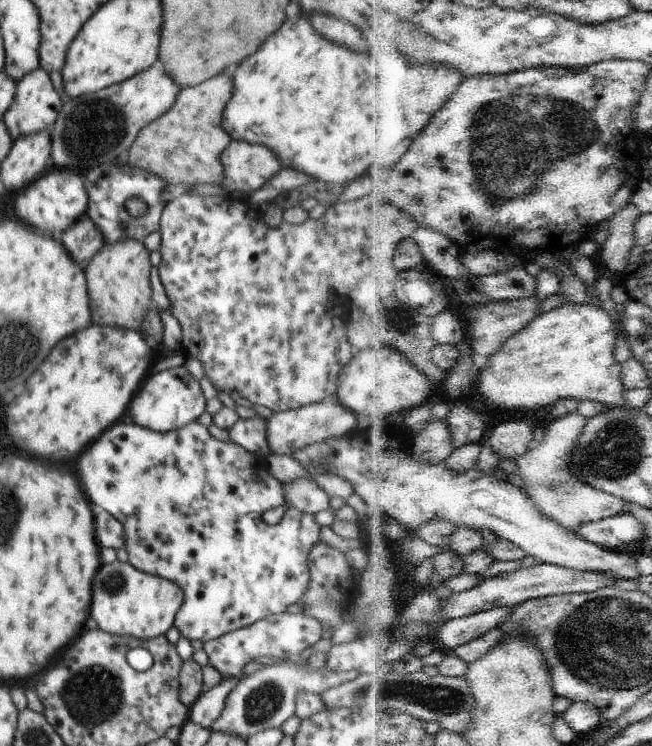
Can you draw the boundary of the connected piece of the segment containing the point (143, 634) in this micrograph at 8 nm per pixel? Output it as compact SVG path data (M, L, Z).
M118 559L98 570L92 590L90 616L96 620L98 628L111 635L129 636L138 640L166 636L184 602L184 592L175 582L142 572L128 561Z

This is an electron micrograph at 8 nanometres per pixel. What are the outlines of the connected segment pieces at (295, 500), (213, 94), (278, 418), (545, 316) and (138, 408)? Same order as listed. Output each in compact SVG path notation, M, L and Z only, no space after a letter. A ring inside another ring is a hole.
M310 474L304 479L292 482L280 482L284 488L284 498L288 506L315 515L329 507L329 497L322 490Z
M218 74L194 88L181 89L174 106L142 128L125 159L134 168L160 176L166 184L222 184L224 170L220 154L231 141L222 128L222 120L232 90L232 78L226 74Z
M338 401L333 404L326 404L326 402L309 404L298 410L278 411L269 418L265 418L265 424L268 426L270 452L292 456L294 452L310 444L351 434L358 420L359 418L356 418L352 410L344 408Z
M568 302L566 305L556 307L550 312L542 313L534 322L530 322L524 330L521 330L518 334L514 334L514 336L506 342L506 345L502 346L502 350L498 350L498 354L494 354L494 356L490 356L481 362L478 381L476 382L479 393L484 397L484 402L494 404L499 410L503 409L504 411L513 412L515 416L518 415L519 412L525 412L526 414L529 412L538 412L540 408L552 406L552 404L556 404L558 400L566 400L567 398L575 398L580 401L600 401L610 406L624 406L624 408L630 408L626 402L626 398L624 398L627 389L623 383L624 363L620 363L614 358L614 356L616 356L616 348L618 348L618 340L620 340L620 332L618 332L618 329L623 331L622 322L621 327L616 328L616 322L614 322L612 314L606 312L604 308L596 306L596 304L584 304L584 306L582 306L582 304L571 304Z
M174 366L162 370L162 372L151 372L150 378L140 386L138 394L130 402L130 414L136 424L150 428L152 432L172 432L184 428L186 424L196 422L206 411L206 398L202 393L202 388L198 380L194 380L192 375L183 367Z

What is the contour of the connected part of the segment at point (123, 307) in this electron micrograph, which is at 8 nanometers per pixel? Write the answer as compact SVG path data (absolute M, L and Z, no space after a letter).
M122 240L105 244L88 262L86 280L94 322L110 326L134 326L136 330L140 328L144 314L156 306L150 286L150 253L143 242Z

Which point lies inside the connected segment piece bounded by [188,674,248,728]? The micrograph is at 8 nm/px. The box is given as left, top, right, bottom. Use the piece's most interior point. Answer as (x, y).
(207, 708)

